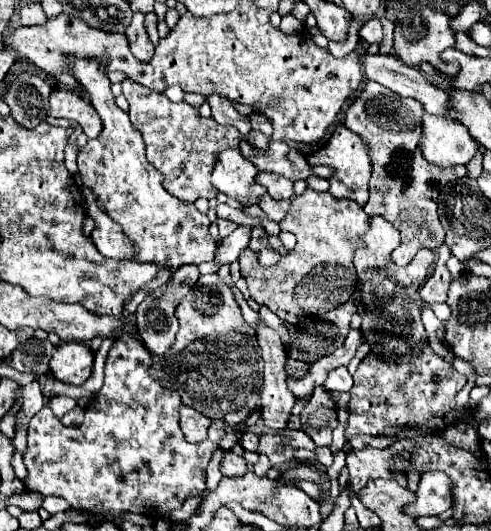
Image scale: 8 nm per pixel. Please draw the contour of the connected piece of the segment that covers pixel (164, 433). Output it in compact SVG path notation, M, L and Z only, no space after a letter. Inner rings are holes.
M122 335L108 353L104 387L98 397L88 403L82 425L64 427L50 407L42 407L28 425L28 449L24 453L24 465L28 469L26 487L42 493L44 497L64 497L74 509L90 513L130 511L142 515L166 515L172 507L182 505L190 495L202 495L206 489L204 471L216 445L212 445L212 441L188 443L184 439L178 425L178 409L182 405L180 395L154 379L150 375L150 367L152 355L144 341L136 335Z

